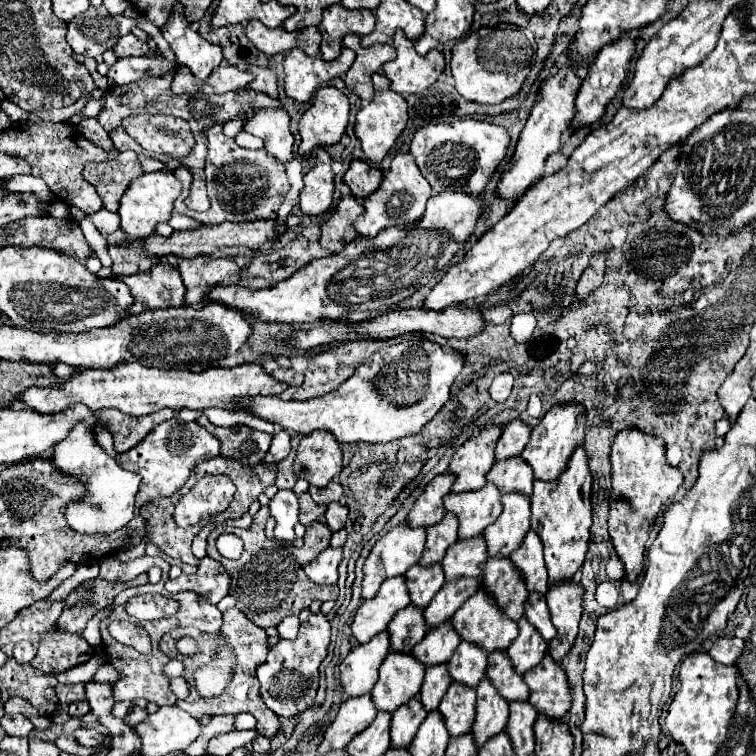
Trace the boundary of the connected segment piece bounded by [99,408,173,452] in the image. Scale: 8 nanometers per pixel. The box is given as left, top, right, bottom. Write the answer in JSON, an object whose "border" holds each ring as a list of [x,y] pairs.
{"border":[[[165,408],[157,414],[149,414],[149,416],[127,416],[123,412],[115,412],[115,410],[103,410],[99,412],[99,420],[109,420],[109,430],[115,438],[115,450],[117,452],[125,452],[133,446],[137,446],[157,424],[165,422],[173,418],[173,410]]]}

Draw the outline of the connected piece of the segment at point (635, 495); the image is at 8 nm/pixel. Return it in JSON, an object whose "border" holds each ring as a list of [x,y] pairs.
{"border":[[[637,428],[617,432],[611,444],[611,492],[609,492],[609,536],[615,552],[625,564],[625,578],[637,582],[643,572],[645,542],[649,528],[653,526],[659,512],[663,512],[669,498],[673,498],[683,484],[679,468],[669,466],[665,458],[663,438],[645,434]]]}

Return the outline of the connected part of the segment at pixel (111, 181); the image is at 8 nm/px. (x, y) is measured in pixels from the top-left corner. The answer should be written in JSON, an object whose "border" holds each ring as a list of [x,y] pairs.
{"border":[[[127,150],[121,152],[117,158],[113,160],[105,160],[101,166],[105,166],[105,176],[107,176],[107,186],[105,190],[99,190],[99,196],[103,200],[103,206],[109,212],[117,212],[119,208],[119,198],[123,196],[123,192],[127,190],[127,186],[131,184],[131,180],[139,178],[143,174],[143,168],[137,160],[137,154]]]}

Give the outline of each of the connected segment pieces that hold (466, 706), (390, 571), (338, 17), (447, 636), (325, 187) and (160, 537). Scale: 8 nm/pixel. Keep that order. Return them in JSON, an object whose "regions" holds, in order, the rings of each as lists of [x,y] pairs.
{"regions":[[[[453,682],[439,704],[449,736],[457,738],[471,732],[475,720],[475,690]]],[[[401,524],[397,528],[393,528],[391,532],[387,532],[383,538],[377,540],[377,544],[373,546],[369,558],[365,560],[365,566],[363,566],[363,600],[371,600],[375,598],[379,586],[387,580],[387,578],[393,578],[393,576],[405,576],[407,568],[411,568],[413,564],[417,564],[421,560],[421,554],[423,554],[423,548],[425,548],[425,528],[409,528],[407,524]]],[[[333,4],[323,10],[323,20],[317,26],[323,34],[321,58],[335,60],[341,54],[341,40],[345,34],[369,34],[373,32],[375,16],[371,10],[347,10],[341,4]]],[[[445,622],[445,624],[439,624],[439,628],[427,632],[427,636],[413,648],[413,656],[425,668],[437,666],[437,664],[447,662],[453,656],[459,642],[461,640],[455,628],[451,626],[451,622]]],[[[319,148],[315,166],[303,176],[303,190],[301,190],[301,212],[307,216],[323,214],[333,202],[333,172],[331,172],[331,158],[329,154]]],[[[193,474],[189,482],[171,498],[157,498],[151,504],[145,504],[141,508],[141,516],[147,522],[147,536],[149,542],[159,546],[169,558],[197,566],[199,558],[191,552],[191,542],[203,528],[203,524],[191,526],[191,528],[179,528],[173,520],[173,510],[177,500],[197,482],[197,476]]]]}

